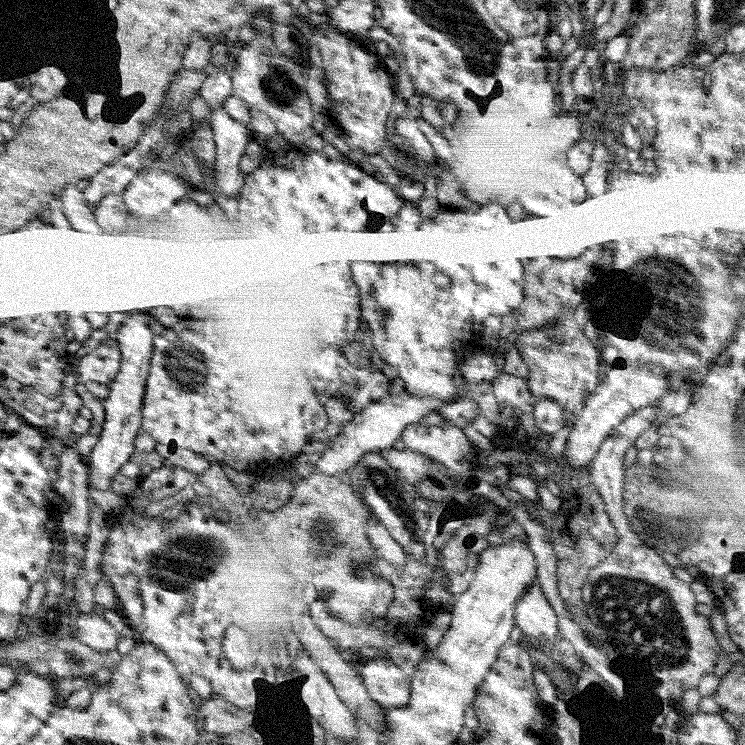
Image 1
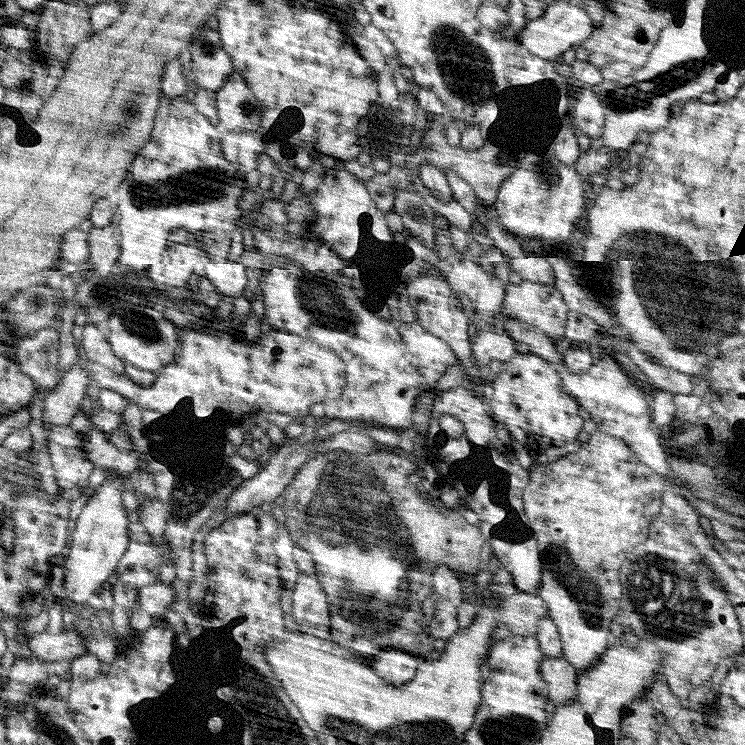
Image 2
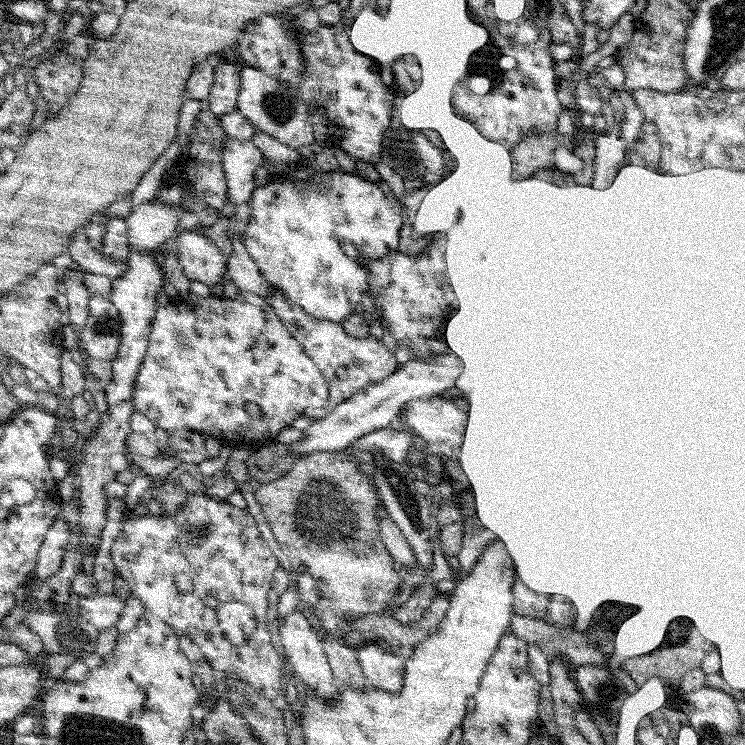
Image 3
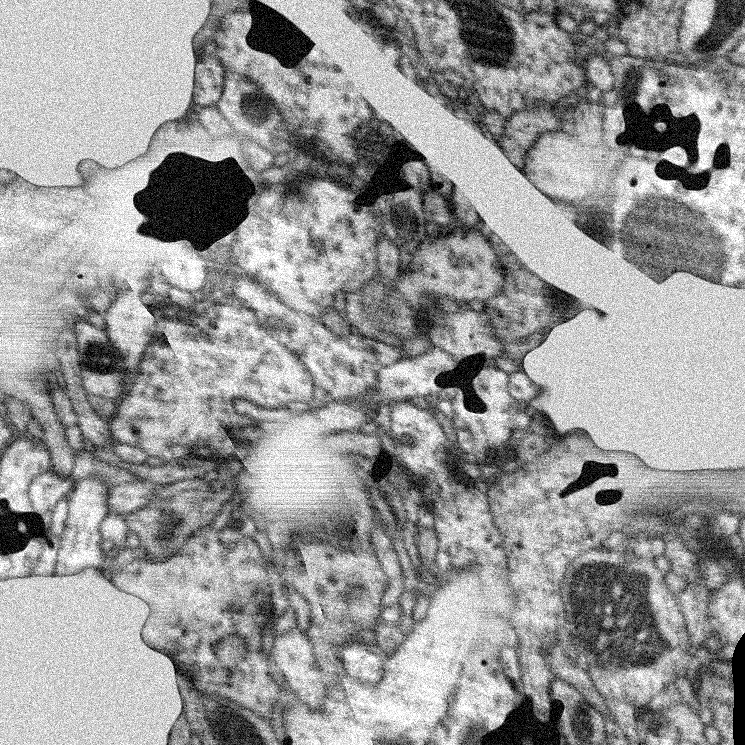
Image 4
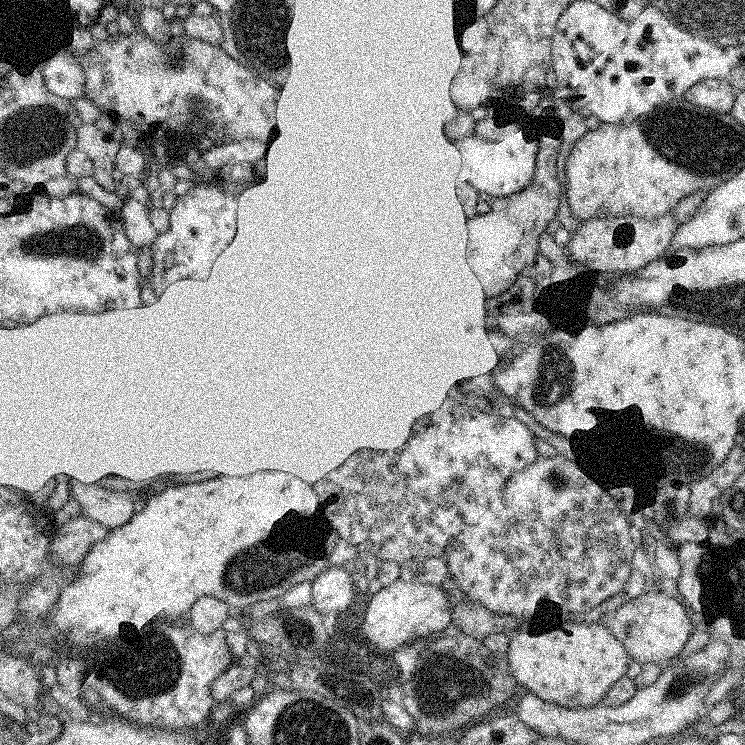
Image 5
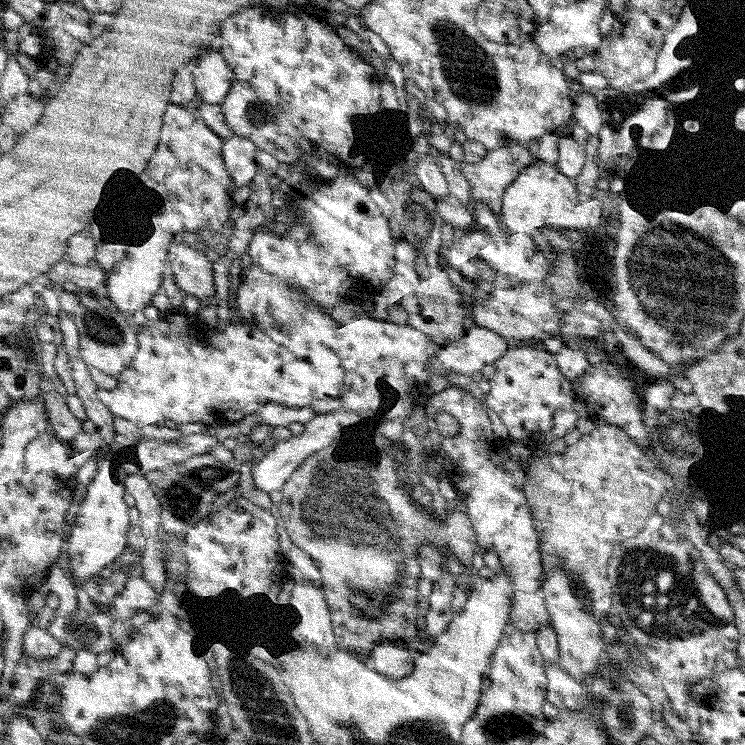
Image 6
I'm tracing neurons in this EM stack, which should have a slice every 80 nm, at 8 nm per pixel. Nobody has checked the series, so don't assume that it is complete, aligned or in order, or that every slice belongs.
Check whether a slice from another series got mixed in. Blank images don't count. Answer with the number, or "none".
5

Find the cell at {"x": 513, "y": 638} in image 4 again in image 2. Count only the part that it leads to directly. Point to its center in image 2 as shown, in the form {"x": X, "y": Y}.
{"x": 521, "y": 613}

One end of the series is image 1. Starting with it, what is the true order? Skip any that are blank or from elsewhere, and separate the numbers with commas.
1, 3, 4, 6, 2

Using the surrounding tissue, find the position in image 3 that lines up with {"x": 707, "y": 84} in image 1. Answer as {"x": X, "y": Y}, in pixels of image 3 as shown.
{"x": 711, "y": 113}

